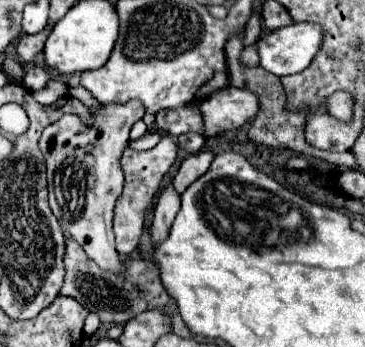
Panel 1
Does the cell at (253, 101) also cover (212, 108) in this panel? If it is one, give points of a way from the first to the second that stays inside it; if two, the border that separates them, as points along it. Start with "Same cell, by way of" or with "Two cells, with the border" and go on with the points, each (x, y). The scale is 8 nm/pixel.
Same cell, by way of (214, 109)

